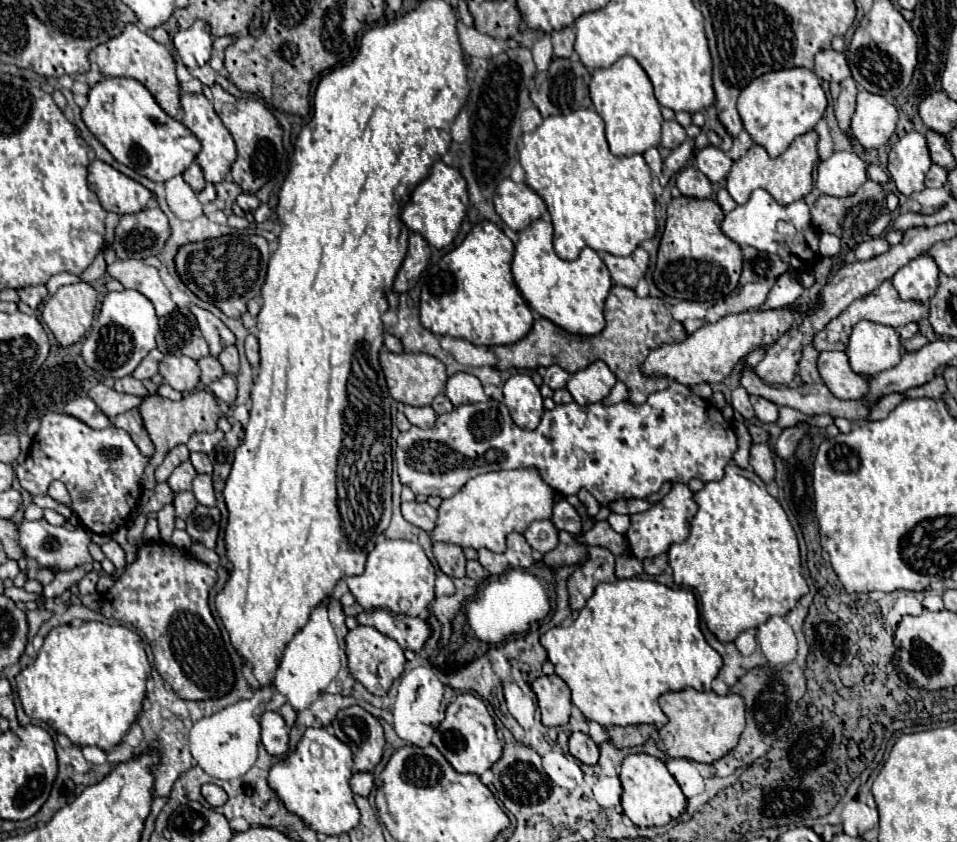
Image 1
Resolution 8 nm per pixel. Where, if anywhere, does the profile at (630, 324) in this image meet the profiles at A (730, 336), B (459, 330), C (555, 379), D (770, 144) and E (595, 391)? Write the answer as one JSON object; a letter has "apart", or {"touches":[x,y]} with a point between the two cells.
{"A":{"touches":[648,355]},"B":{"touches":[517,340]},"C":{"touches":[558,366]},"D":"apart","E":{"touches":[593,362]}}

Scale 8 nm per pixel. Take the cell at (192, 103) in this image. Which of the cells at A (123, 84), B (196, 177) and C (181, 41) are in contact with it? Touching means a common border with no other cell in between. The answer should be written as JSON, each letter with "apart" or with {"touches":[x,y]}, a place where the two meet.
{"A":{"touches":[194,136]},"B":{"touches":[201,170]},"C":"apart"}

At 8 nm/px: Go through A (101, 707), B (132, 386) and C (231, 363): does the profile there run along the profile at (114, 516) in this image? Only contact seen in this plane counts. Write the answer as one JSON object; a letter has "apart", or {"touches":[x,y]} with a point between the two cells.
{"A":"apart","B":"apart","C":"apart"}

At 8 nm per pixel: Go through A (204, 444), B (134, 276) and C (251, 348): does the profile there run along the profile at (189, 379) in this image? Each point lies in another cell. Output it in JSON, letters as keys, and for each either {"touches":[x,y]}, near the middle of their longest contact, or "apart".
{"A":"apart","B":"apart","C":"apart"}

